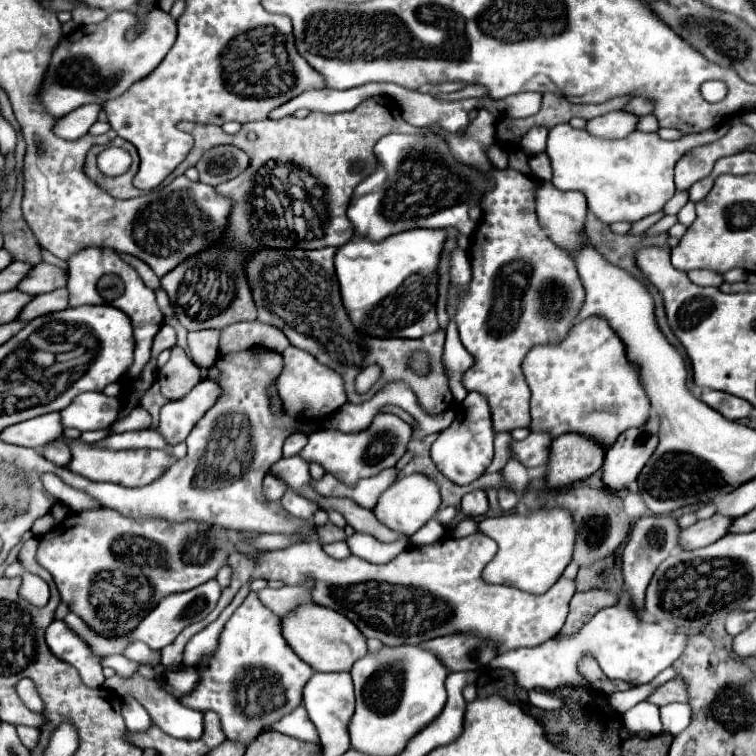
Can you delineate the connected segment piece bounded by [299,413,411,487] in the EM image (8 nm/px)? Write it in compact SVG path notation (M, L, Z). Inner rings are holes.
M379 413L371 427L361 433L341 433L333 429L315 431L309 437L309 443L301 449L299 457L307 463L319 463L327 473L337 477L341 483L353 487L365 477L373 477L379 471L393 467L403 453L407 451L407 443L411 441L411 425L399 419L393 413Z

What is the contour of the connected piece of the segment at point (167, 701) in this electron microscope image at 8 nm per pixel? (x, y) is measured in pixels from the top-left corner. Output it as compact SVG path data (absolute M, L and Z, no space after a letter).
M135 671L129 679L125 679L125 677L121 677L121 675L113 675L111 679L105 681L105 687L111 689L111 691L115 691L115 693L121 695L121 697L125 697L125 695L135 697L135 699L147 709L147 713L149 713L149 717L153 719L153 723L155 723L161 731L165 731L167 735L177 737L177 739L199 739L199 737L201 737L203 713L201 713L201 711L197 713L197 711L193 711L193 709L189 709L189 707L181 707L181 703L177 701L177 697L169 695L167 691L163 691L163 689L157 685L157 681L145 679L143 675L139 675L139 673Z

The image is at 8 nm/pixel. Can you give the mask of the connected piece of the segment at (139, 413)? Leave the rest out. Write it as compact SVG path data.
M141 405L135 407L125 419L119 419L113 423L115 433L123 433L123 431L131 431L131 429L145 429L145 427L151 427L151 415Z

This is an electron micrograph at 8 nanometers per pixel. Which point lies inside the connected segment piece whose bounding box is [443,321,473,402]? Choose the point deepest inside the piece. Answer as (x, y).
(457, 360)

